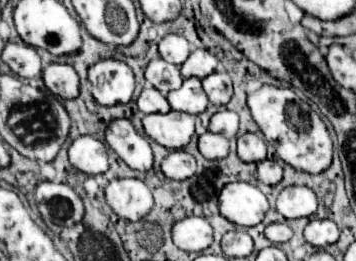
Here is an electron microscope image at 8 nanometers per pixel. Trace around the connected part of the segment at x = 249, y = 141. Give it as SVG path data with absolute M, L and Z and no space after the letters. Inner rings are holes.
M245 133L237 139L237 155L245 163L259 163L267 157L267 145L257 133Z

